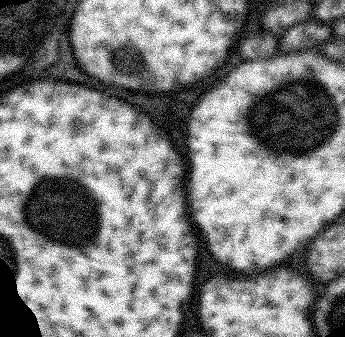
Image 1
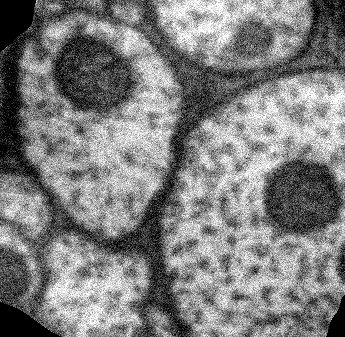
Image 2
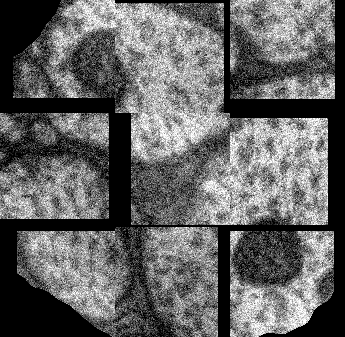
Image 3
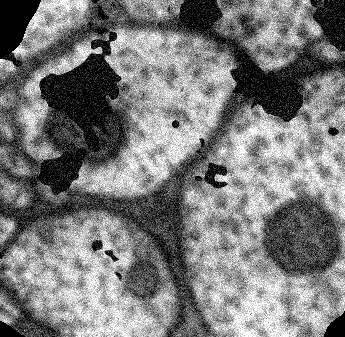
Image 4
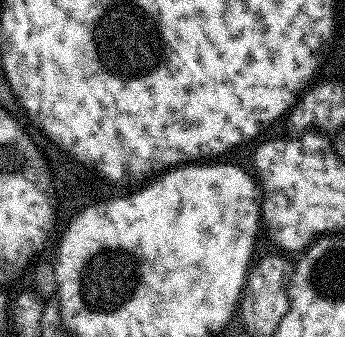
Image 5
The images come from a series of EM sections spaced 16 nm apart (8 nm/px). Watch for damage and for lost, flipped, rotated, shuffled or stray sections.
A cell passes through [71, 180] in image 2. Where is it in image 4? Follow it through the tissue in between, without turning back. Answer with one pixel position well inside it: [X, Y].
[119, 113]

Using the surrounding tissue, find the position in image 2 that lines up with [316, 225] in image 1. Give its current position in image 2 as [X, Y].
[43, 176]

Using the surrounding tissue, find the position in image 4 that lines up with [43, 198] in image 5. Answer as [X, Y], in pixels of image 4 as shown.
[127, 230]

